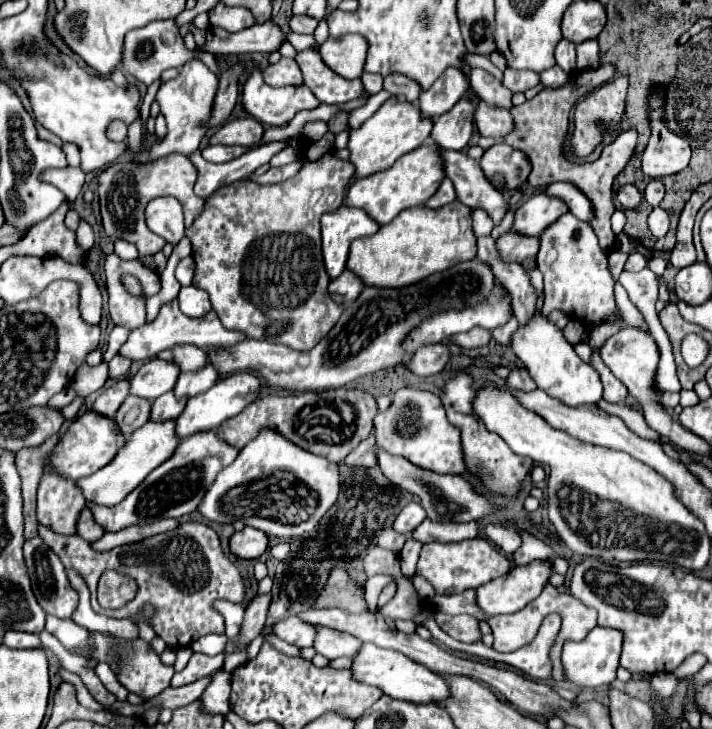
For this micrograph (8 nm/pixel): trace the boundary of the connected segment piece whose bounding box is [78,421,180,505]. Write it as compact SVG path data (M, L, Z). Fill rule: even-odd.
M174 421L170 423L146 423L144 427L140 427L138 431L134 431L130 435L130 441L120 449L120 453L100 471L96 471L94 475L86 477L86 479L78 479L78 485L84 493L86 499L92 499L100 505L116 505L120 503L134 487L138 487L148 475L150 471L154 471L158 465L162 465L166 459L170 459L170 455L174 455L176 447L178 447L180 439L174 433Z

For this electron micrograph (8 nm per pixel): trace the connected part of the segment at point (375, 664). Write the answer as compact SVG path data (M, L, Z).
M362 643L358 655L352 657L350 673L360 683L374 685L394 699L406 699L412 703L432 703L432 701L448 697L448 687L440 675L436 675L434 671L430 671L422 663L416 663L398 651L380 649L374 643Z

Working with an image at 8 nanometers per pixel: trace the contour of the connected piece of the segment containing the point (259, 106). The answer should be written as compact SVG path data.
M254 65L242 85L242 109L266 125L284 125L298 111L318 107L318 99L306 91L306 85L274 89L264 83L262 67Z

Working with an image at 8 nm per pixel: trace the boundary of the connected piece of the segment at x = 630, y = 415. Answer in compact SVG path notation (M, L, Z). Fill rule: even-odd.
M601 399L597 406L610 415L620 417L626 423L626 426L638 436L662 443L662 437L648 426L644 416L639 414L637 410L627 406L624 402L611 404Z

